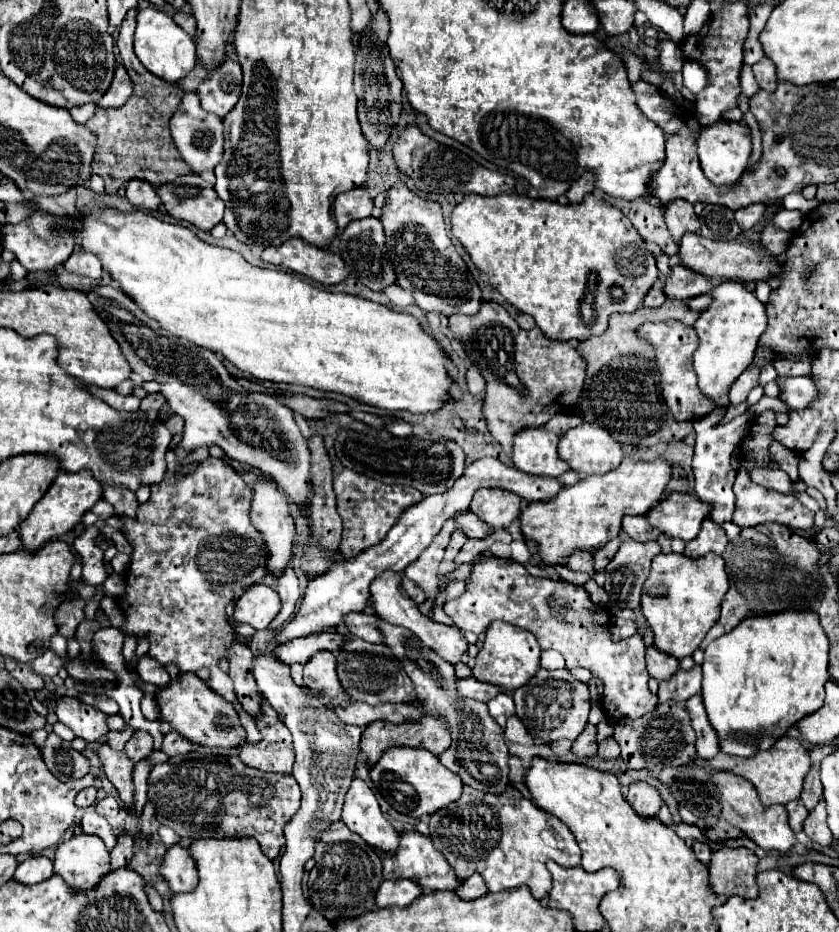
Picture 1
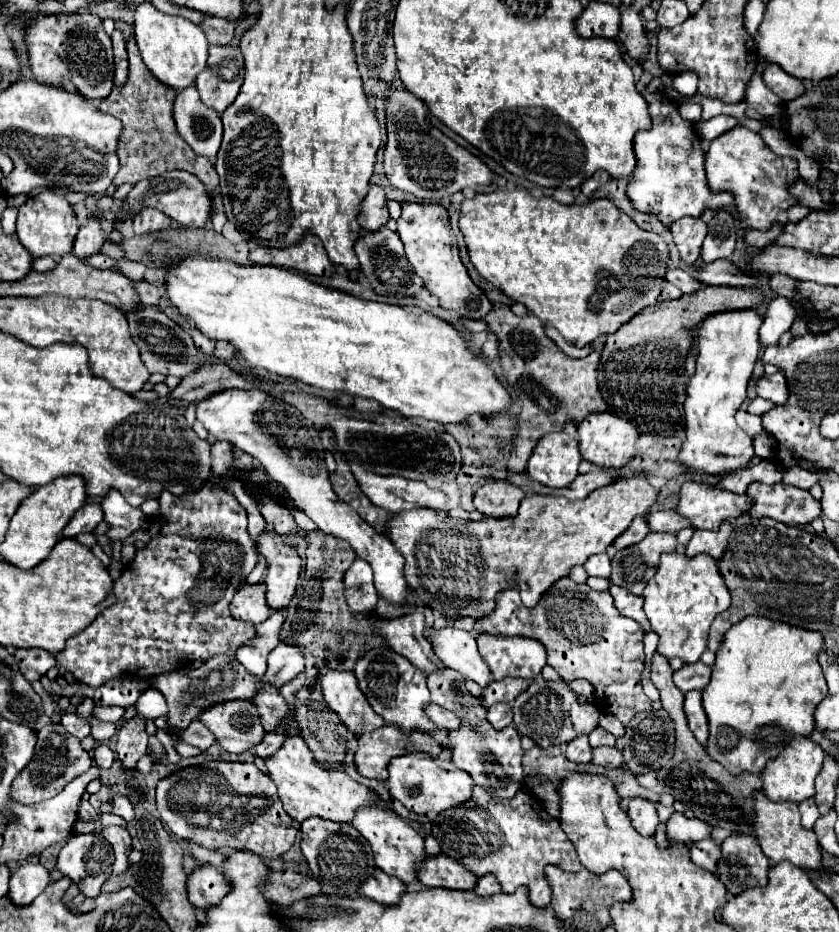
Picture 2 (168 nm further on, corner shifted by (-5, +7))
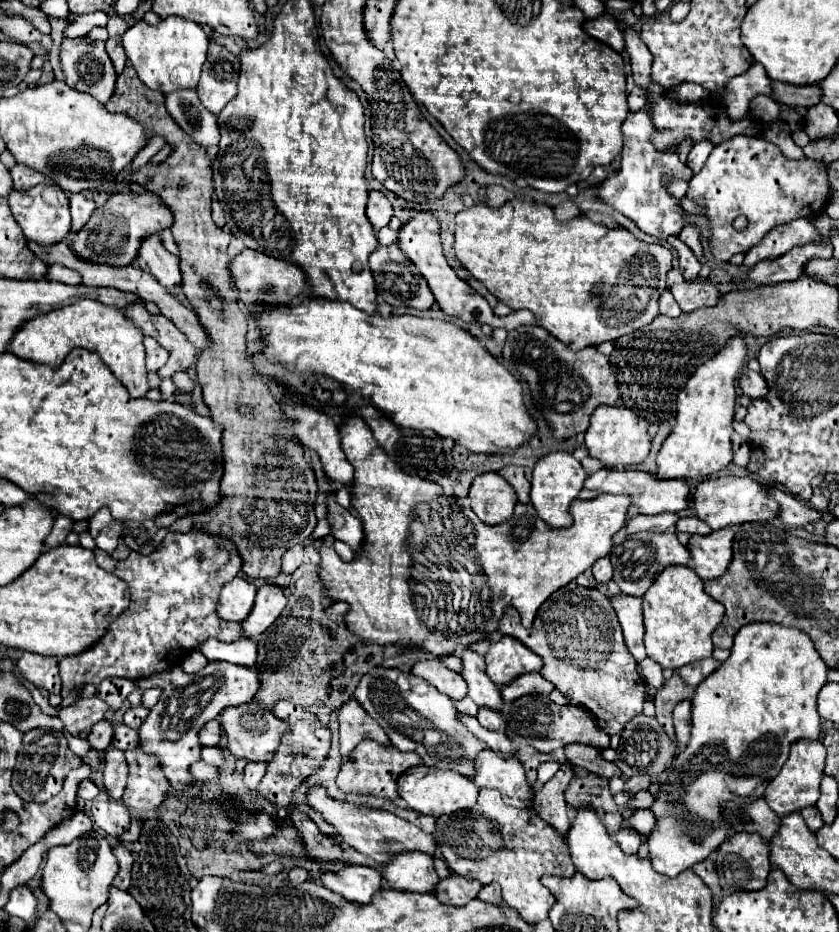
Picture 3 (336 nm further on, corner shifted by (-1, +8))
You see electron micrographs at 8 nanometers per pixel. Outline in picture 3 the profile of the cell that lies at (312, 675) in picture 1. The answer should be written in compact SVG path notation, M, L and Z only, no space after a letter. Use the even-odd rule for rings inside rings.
M355 699L347 701L337 713L339 713L339 721L341 721L339 737L341 737L343 759L349 759L351 751L363 739L373 739L373 741L381 743L383 747L391 747L391 741L385 735L385 731L379 727L379 723L375 723L375 719L371 719L367 715L367 711L363 711L363 707Z

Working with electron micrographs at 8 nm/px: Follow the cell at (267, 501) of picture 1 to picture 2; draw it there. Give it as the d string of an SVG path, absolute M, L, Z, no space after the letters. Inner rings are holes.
M265 526L257 548L267 560L267 602L271 608L285 608L297 590L301 574L297 546L291 536L281 536L271 526Z

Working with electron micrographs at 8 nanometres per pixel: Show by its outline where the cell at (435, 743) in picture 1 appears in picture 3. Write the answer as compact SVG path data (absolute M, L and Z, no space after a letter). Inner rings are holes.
M365 739L363 743L359 743L359 747L351 753L349 761L341 767L339 775L337 775L337 787L343 793L359 793L359 795L375 795L375 797L385 797L385 799L397 799L397 787L395 787L395 779L399 779L399 775L403 775L405 771L409 771L411 767L421 765L421 757L415 753L403 753L395 747L381 747L379 743Z

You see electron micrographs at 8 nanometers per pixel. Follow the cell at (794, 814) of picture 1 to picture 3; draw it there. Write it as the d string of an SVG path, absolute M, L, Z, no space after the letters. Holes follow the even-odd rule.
M807 807L807 809L803 809L803 811L801 811L801 815L803 815L803 819L805 819L805 823L807 823L809 831L817 833L817 831L823 827L823 819L821 819L821 815L819 815L817 807Z

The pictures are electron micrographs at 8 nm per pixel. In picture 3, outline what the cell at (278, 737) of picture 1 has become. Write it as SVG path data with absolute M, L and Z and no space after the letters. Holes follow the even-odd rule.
M313 787L307 795L307 801L315 811L319 811L339 831L339 835L353 849L375 859L377 863L389 863L393 855L407 853L407 851L419 851L419 853L425 853L429 857L435 857L435 853L437 853L437 841L433 839L433 835L421 831L413 823L403 821L389 811L375 811L375 809L355 807L347 801L335 801L327 795L327 791L323 787Z

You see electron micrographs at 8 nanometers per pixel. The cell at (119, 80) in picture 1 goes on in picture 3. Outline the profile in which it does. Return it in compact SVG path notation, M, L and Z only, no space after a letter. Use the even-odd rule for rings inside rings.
M107 41L107 53L109 53L109 57L111 57L111 61L113 61L117 73L121 73L123 67L125 67L125 61L127 61L123 47L121 47L119 43L111 43L111 41Z

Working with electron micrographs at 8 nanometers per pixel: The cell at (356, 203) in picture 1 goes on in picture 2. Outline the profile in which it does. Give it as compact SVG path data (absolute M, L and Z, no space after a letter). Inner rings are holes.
M373 184L371 190L369 190L369 194L363 198L361 208L359 208L359 216L357 216L359 224L365 230L377 230L377 228L381 228L387 222L389 210L385 206L385 200L387 198L385 198L383 188L379 188L379 186Z

